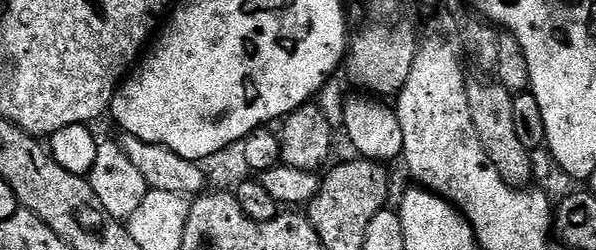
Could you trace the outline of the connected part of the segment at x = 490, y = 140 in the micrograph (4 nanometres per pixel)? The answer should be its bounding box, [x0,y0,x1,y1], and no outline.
[467,81,532,188]

